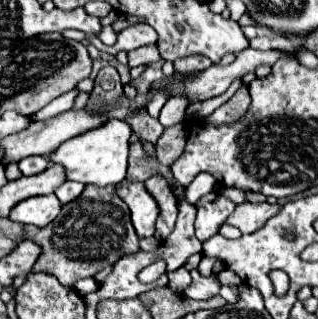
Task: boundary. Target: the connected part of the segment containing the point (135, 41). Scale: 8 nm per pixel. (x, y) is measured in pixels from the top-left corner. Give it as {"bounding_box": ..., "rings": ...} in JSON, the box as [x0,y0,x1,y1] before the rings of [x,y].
{"bounding_box":[89,24,157,54],"rings":[[[135,24],[135,26],[129,26],[125,28],[123,32],[119,32],[119,38],[115,42],[115,46],[105,46],[99,38],[95,36],[89,36],[89,42],[101,50],[101,52],[109,52],[109,54],[117,54],[121,50],[129,52],[129,50],[135,50],[135,48],[141,48],[141,46],[149,46],[149,44],[157,44],[157,32],[149,26],[149,24]]]}

